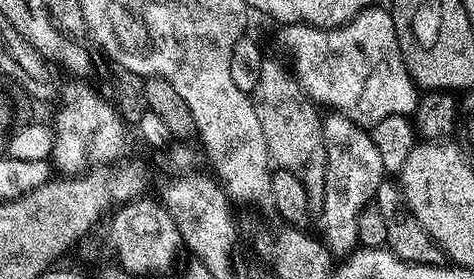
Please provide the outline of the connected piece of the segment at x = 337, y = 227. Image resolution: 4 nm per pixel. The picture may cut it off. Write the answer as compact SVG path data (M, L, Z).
M327 112L322 119L322 130L326 152L326 174L324 199L320 210L323 225L320 237L331 254L348 255L359 244L358 217L373 202L387 172L384 162L380 159L380 151L376 151L376 143L372 143L369 132L352 119L345 117L343 113Z

